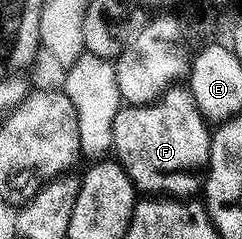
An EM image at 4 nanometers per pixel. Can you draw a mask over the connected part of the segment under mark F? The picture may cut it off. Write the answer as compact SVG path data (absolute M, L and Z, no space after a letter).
M174 85L153 103L121 106L115 113L112 154L138 192L188 200L205 186L210 138L210 124L199 113L188 86Z

